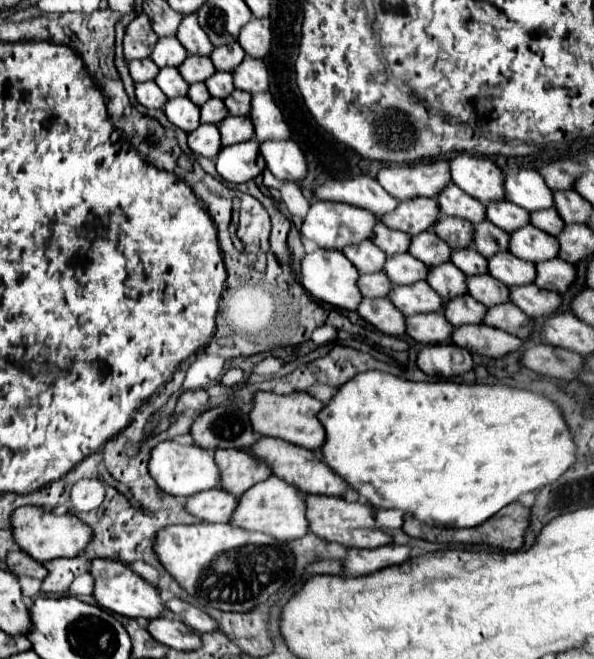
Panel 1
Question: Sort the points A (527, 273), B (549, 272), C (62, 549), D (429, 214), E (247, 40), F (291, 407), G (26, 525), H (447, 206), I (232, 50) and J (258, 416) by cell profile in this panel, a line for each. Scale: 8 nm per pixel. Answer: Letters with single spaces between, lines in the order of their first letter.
A
B
C G
D
E
F J
H
I

